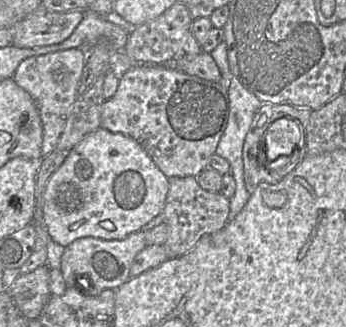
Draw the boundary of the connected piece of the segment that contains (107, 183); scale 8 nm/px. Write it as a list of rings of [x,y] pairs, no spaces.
[[[100,127],[70,151],[48,180],[42,194],[42,221],[51,239],[63,247],[84,237],[122,240],[163,211],[168,190],[168,178],[137,141]]]

